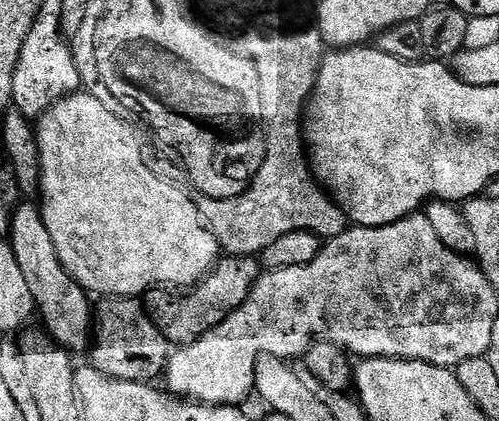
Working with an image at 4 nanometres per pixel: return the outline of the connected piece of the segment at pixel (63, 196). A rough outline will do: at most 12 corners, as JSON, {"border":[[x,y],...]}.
{"border":[[108,104],[39,116],[38,194],[92,296],[198,284],[196,200]]}

